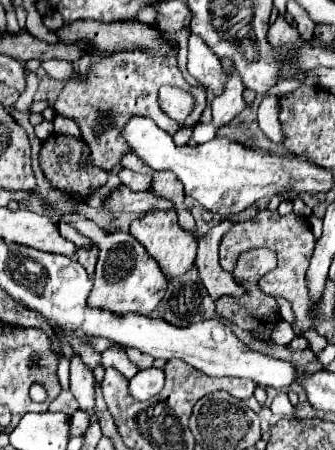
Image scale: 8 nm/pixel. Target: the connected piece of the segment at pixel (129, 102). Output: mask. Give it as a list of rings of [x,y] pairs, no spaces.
[[[117,52],[111,56],[105,56],[99,64],[95,64],[91,68],[91,72],[87,76],[89,76],[89,82],[69,80],[65,84],[63,92],[59,94],[59,98],[55,102],[55,110],[61,116],[67,116],[67,118],[73,118],[79,122],[83,142],[91,148],[91,162],[107,172],[113,166],[117,166],[121,156],[127,152],[127,144],[123,144],[123,138],[119,136],[119,124],[123,124],[123,116],[133,116],[133,114],[151,116],[151,120],[155,120],[159,124],[159,128],[163,128],[169,134],[173,134],[179,128],[179,124],[173,118],[169,118],[159,106],[159,86],[163,86],[163,84],[177,86],[177,88],[187,90],[193,96],[195,106],[193,106],[191,114],[187,116],[185,126],[197,124],[205,110],[205,104],[207,104],[205,92],[201,88],[189,86],[183,80],[181,70],[177,68],[175,54],[171,54],[167,58],[157,58],[157,56],[149,56],[145,52]]]

